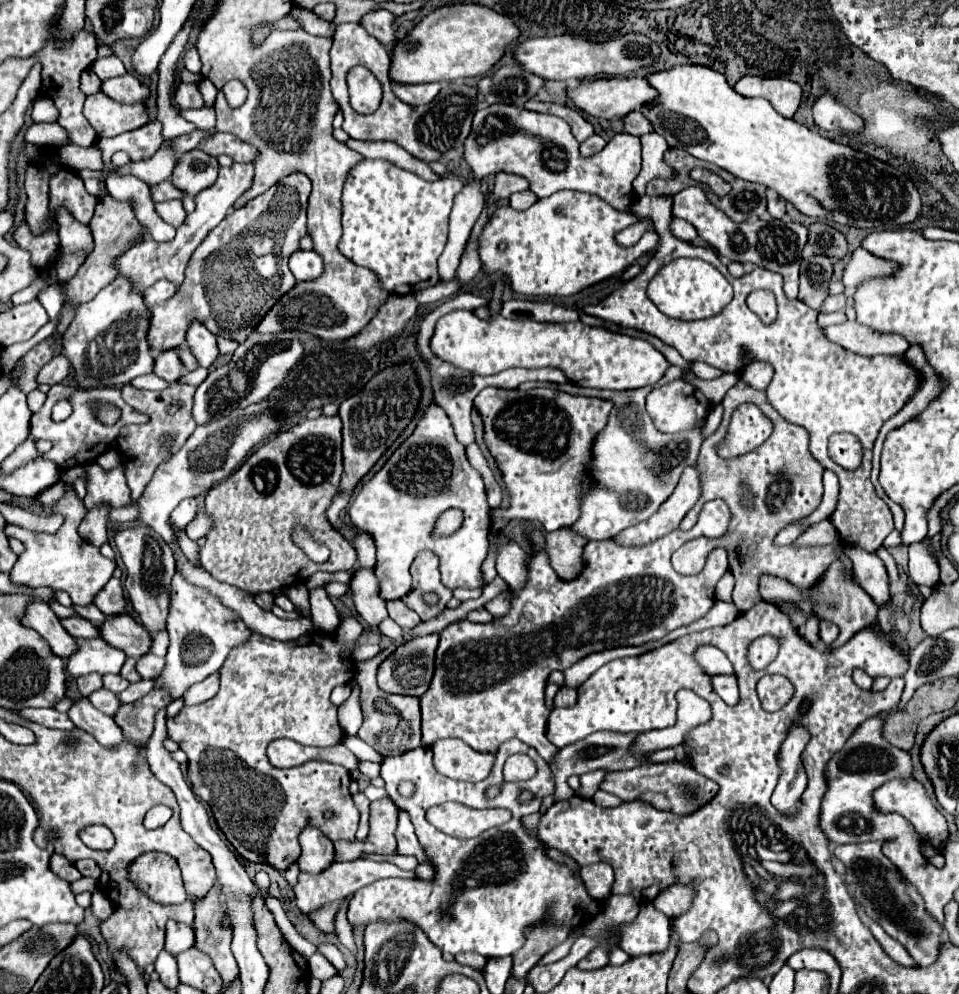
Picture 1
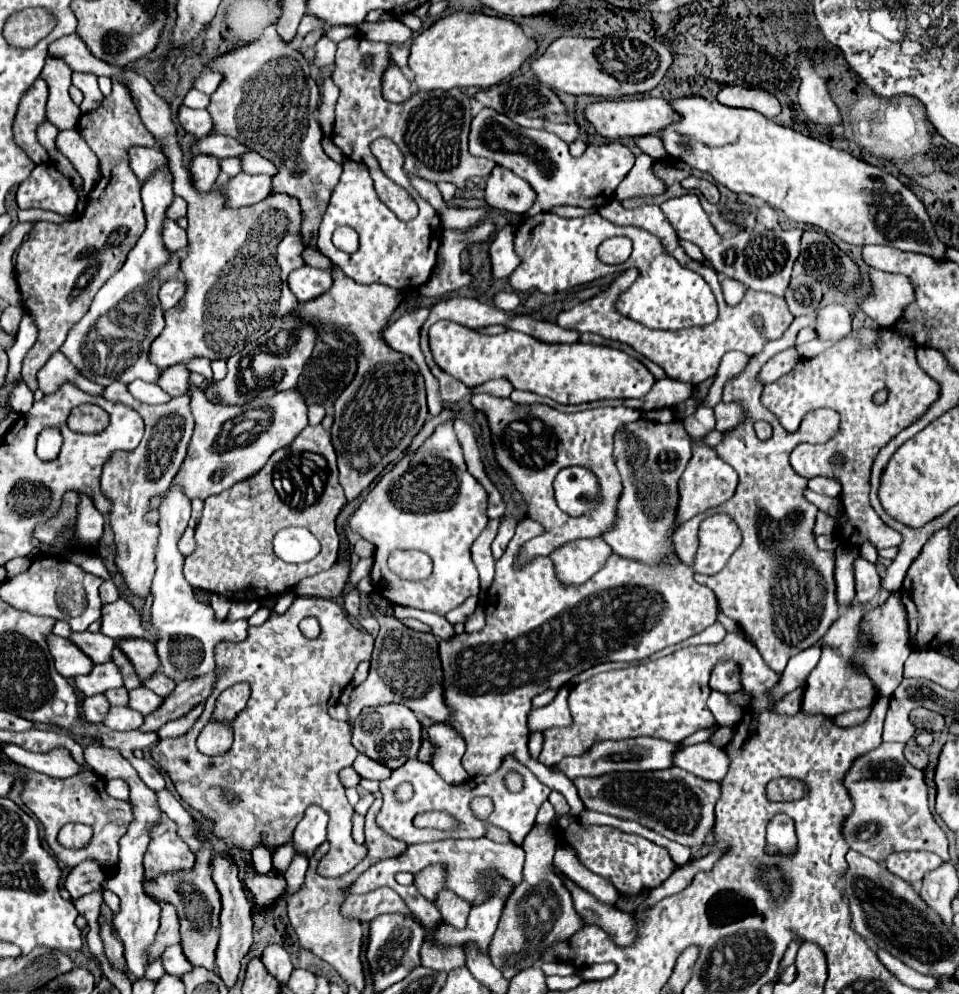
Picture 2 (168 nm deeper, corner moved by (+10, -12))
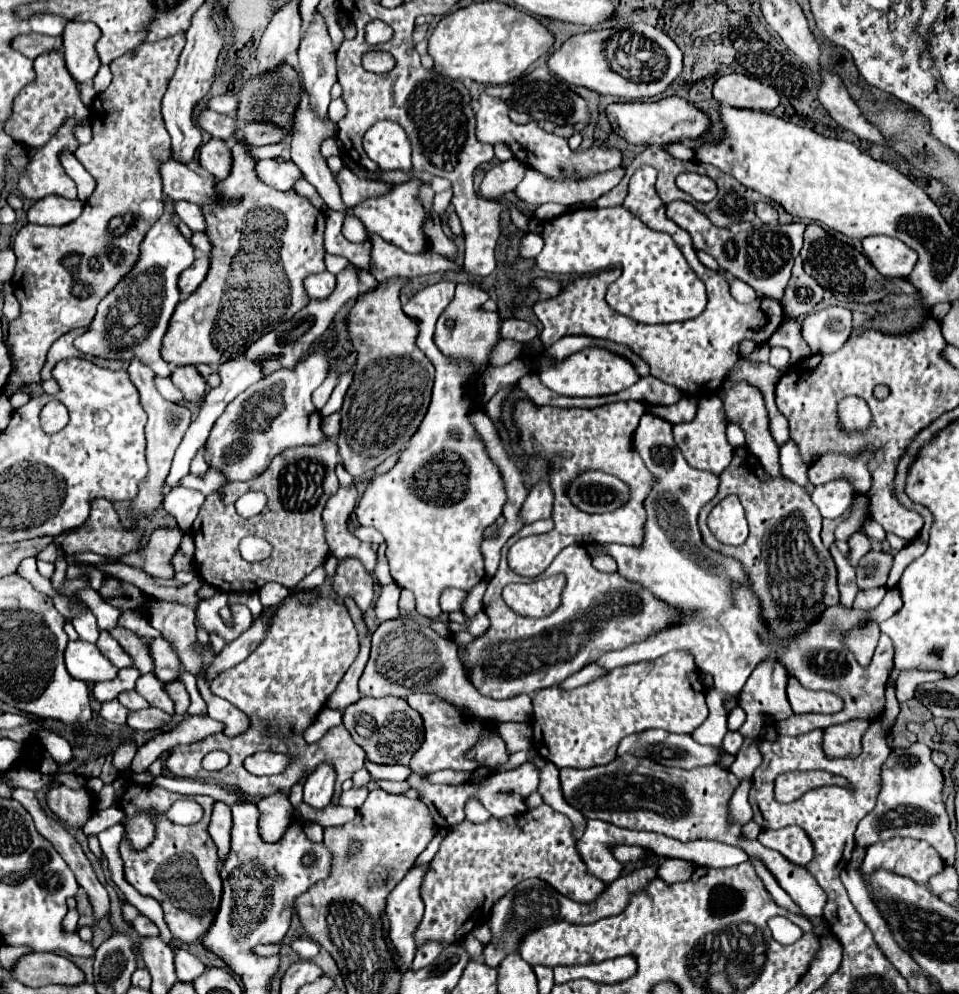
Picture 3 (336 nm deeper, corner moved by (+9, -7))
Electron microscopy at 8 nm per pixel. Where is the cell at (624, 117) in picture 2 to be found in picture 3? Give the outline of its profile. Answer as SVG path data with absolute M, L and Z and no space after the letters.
M663 97L657 101L625 101L611 103L607 107L607 119L611 129L633 145L667 145L679 139L697 139L709 127L707 115L703 115L689 101L679 97Z

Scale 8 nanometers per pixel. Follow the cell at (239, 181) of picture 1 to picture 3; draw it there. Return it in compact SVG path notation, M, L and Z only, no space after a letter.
M265 159L265 161L259 161L255 165L255 173L257 177L269 185L269 187L275 187L275 189L291 189L291 185L301 179L301 171L299 167L293 167L291 161L287 163L279 163L275 159Z

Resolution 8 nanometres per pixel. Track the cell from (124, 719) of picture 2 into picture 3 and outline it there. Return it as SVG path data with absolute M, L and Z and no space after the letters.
M141 709L141 711L131 711L127 717L127 725L131 729L141 729L141 731L151 731L151 729L161 729L165 723L171 721L171 715L161 711L161 709Z

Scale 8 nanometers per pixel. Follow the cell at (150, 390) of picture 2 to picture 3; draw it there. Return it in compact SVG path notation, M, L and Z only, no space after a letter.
M155 377L155 389L161 393L161 397L165 397L167 401L183 401L183 395L181 391L169 381L169 379L161 379L161 377Z

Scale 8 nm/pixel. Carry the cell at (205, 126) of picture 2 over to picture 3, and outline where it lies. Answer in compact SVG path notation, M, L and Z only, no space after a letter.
M203 109L199 119L197 119L199 127L205 129L211 137L215 139L223 139L223 141L229 141L233 137L233 131L237 127L237 121L235 117L229 117L229 115L221 115L221 113L215 113L211 109Z

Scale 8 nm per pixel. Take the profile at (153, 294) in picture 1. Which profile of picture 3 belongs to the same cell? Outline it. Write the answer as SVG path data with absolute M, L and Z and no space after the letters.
M207 257L205 259L195 259L193 265L179 275L179 291L185 293L185 295L193 293L201 285L201 281L205 279L207 269L209 269L209 259Z

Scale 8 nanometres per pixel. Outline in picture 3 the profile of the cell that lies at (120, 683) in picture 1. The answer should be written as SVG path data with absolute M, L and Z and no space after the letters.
M123 691L117 699L119 699L119 703L125 705L129 711L137 711L137 709L149 707L149 703L147 703L137 691Z

